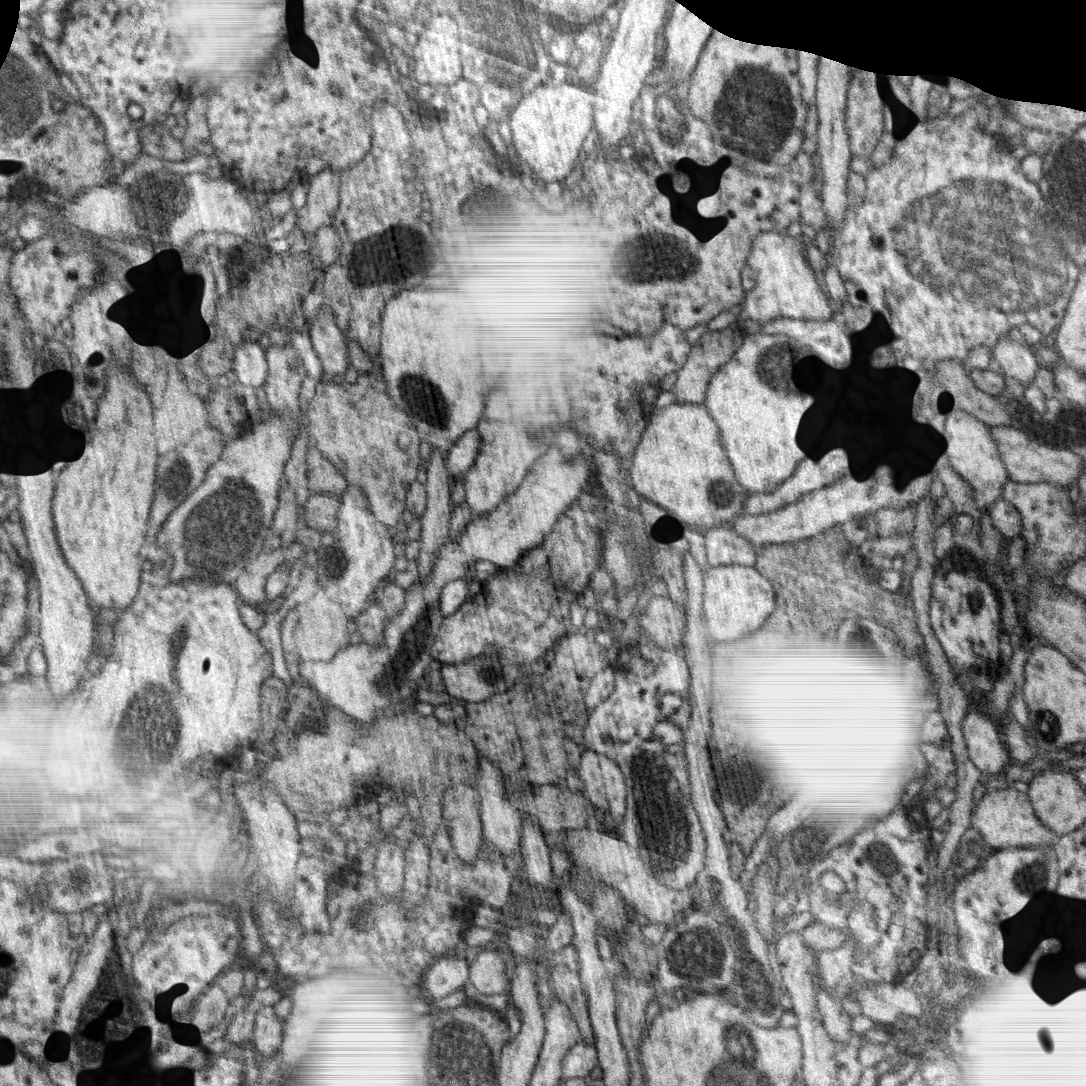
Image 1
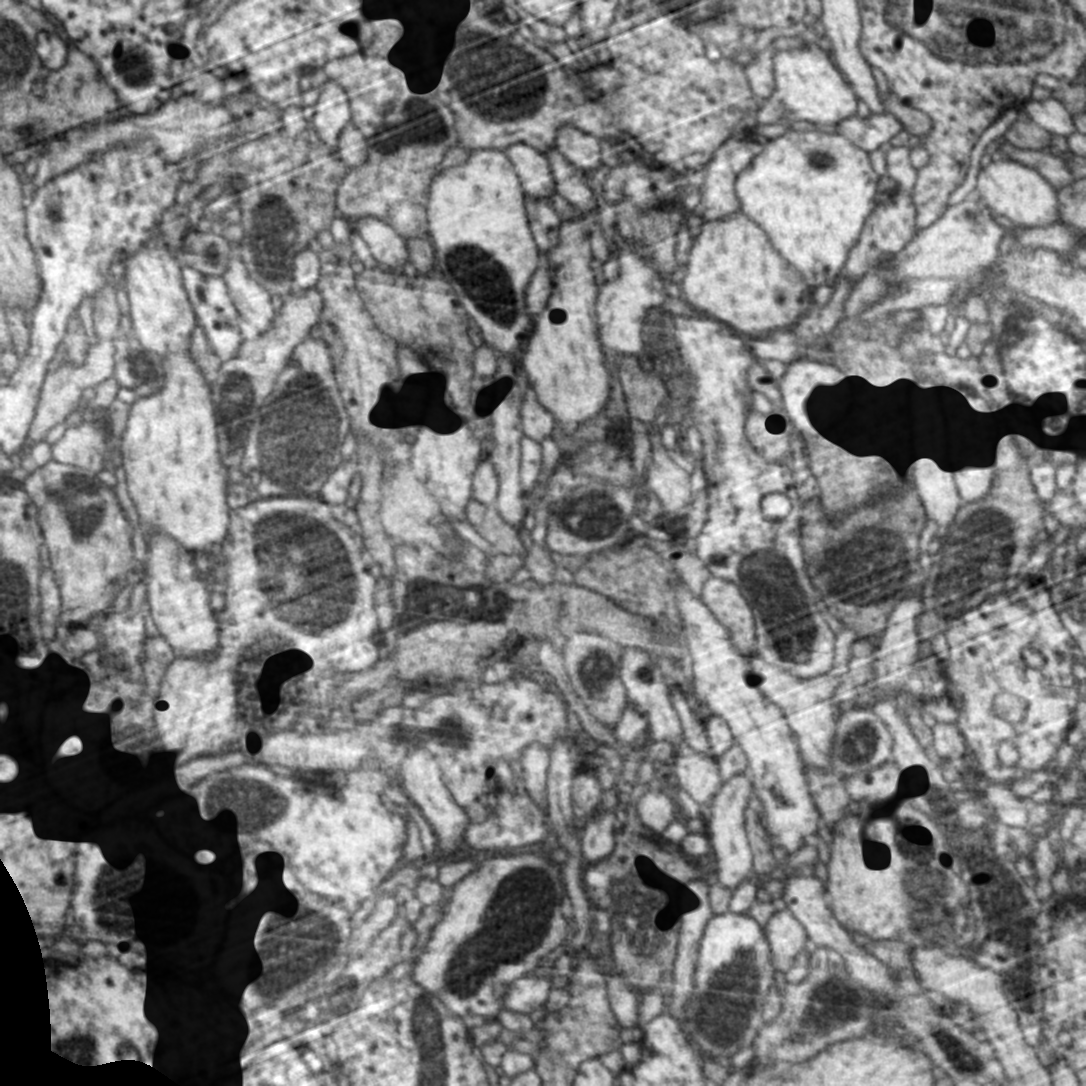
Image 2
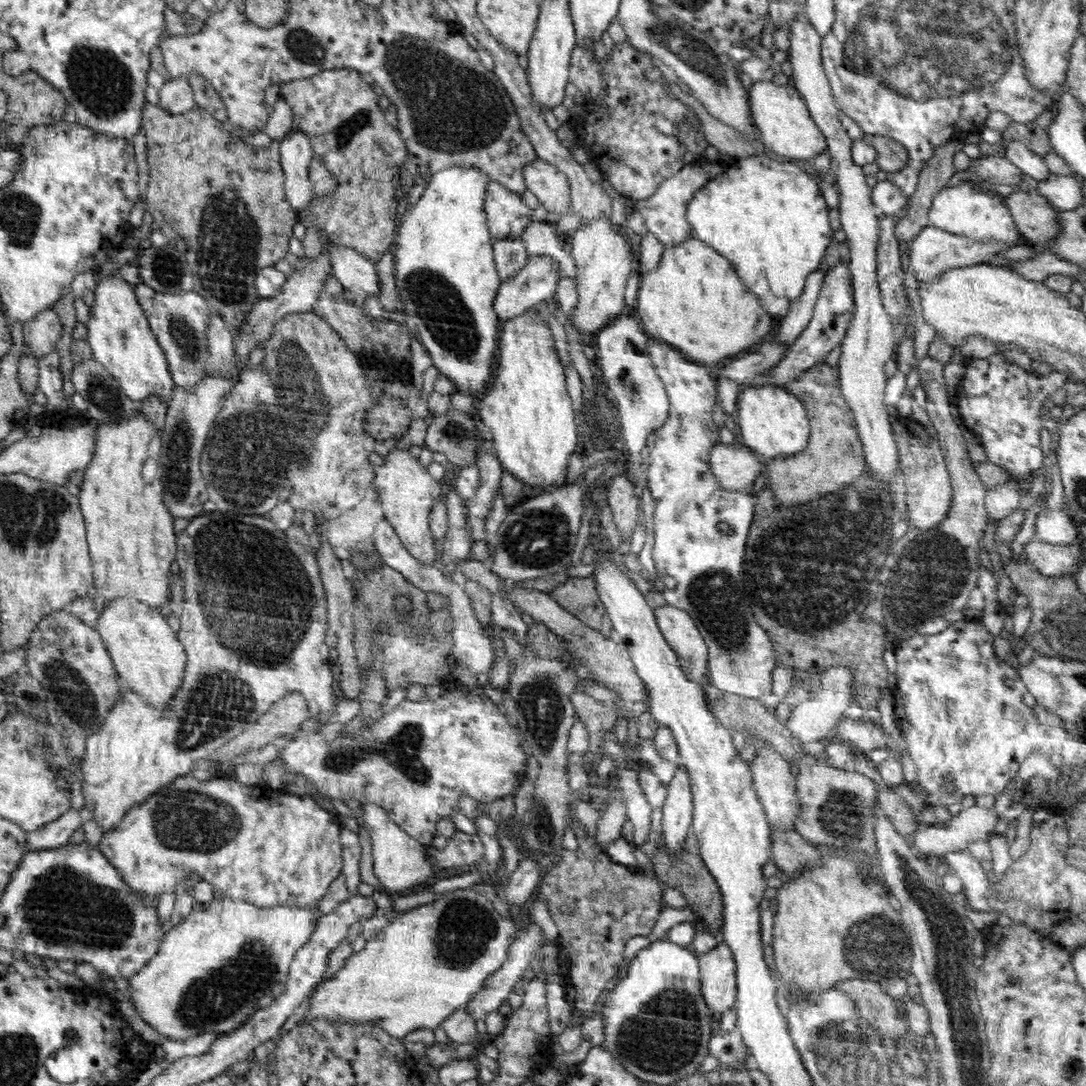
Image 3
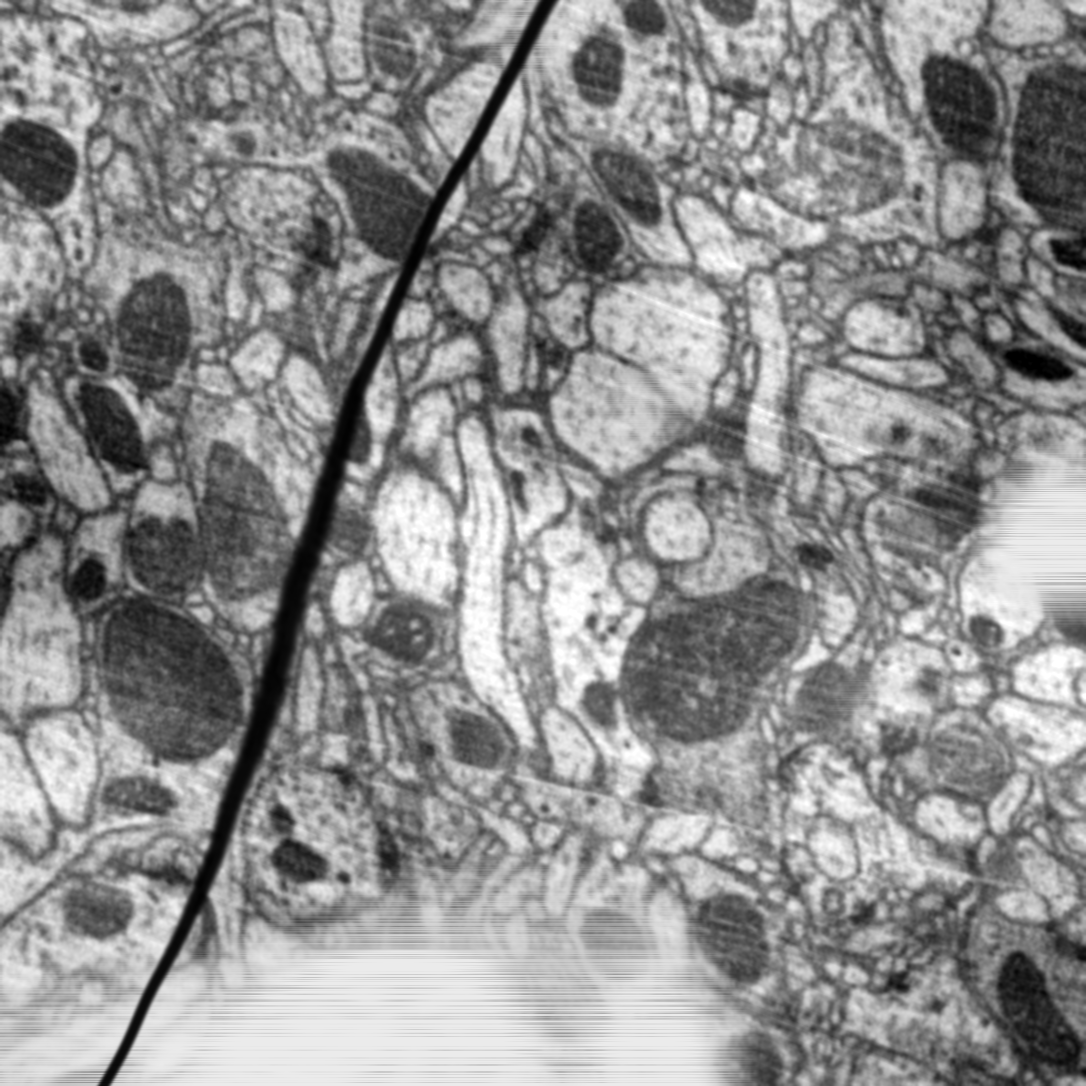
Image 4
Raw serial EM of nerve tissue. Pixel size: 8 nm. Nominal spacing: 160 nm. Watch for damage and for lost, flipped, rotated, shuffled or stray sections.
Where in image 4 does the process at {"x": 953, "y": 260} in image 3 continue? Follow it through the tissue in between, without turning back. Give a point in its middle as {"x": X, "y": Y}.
{"x": 914, "y": 374}

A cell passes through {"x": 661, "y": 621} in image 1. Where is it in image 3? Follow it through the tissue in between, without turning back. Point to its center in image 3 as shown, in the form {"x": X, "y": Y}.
{"x": 736, "y": 469}

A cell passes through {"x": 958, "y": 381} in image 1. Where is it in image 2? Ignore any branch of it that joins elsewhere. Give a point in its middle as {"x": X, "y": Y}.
{"x": 1052, "y": 169}

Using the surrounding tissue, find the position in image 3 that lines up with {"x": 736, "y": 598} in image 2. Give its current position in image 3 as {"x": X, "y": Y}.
{"x": 685, "y": 623}

